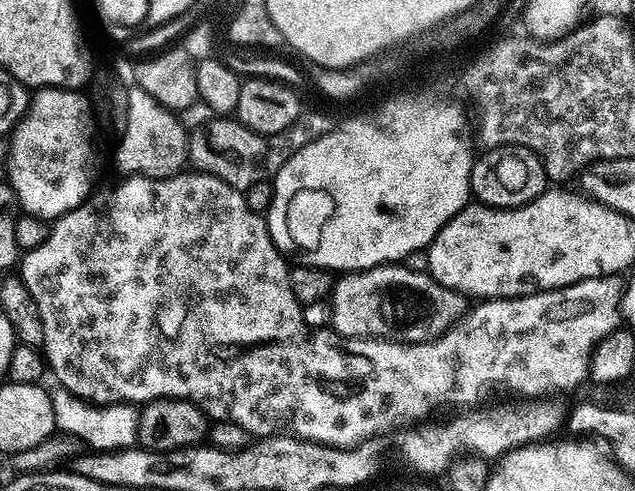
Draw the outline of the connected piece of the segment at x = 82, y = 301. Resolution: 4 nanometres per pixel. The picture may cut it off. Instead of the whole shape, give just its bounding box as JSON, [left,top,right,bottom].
[17,172,617,448]

